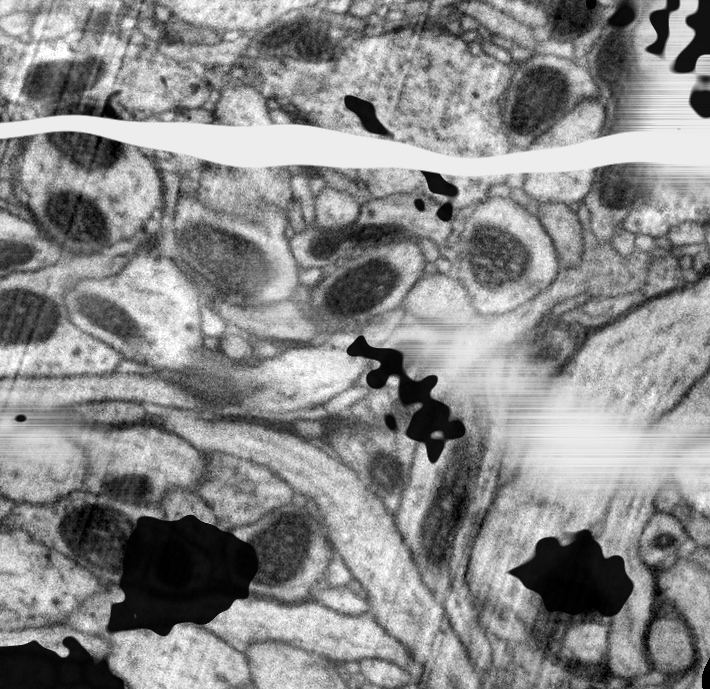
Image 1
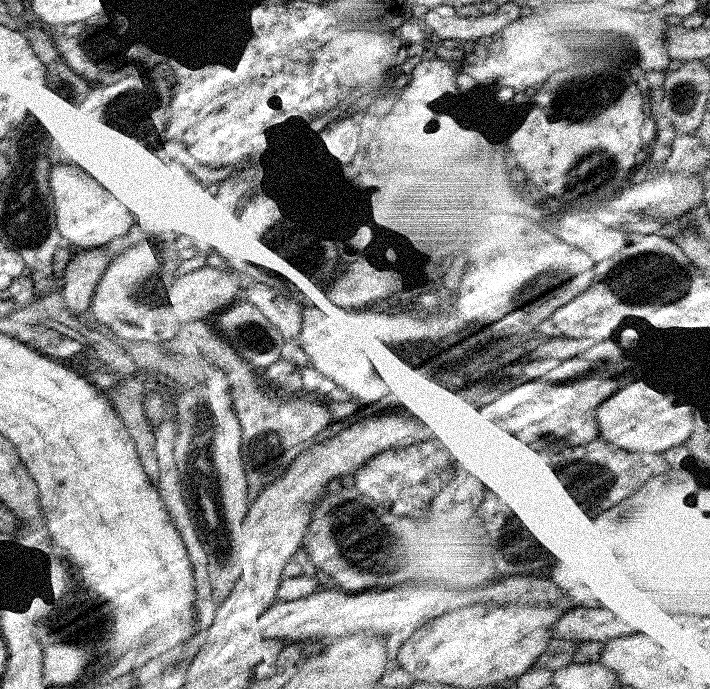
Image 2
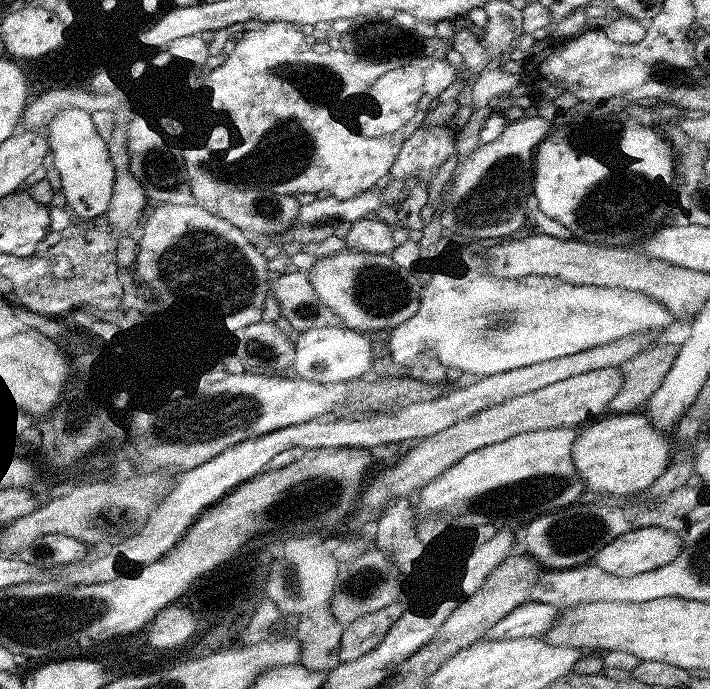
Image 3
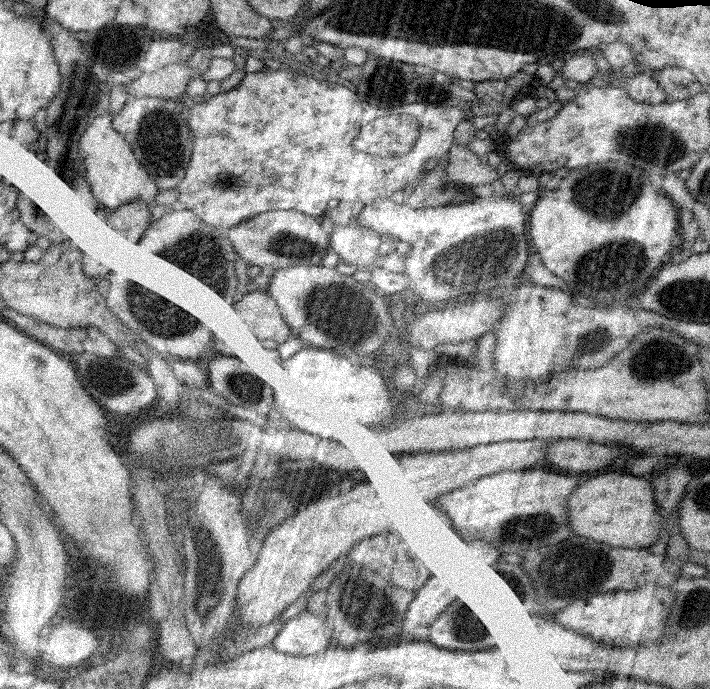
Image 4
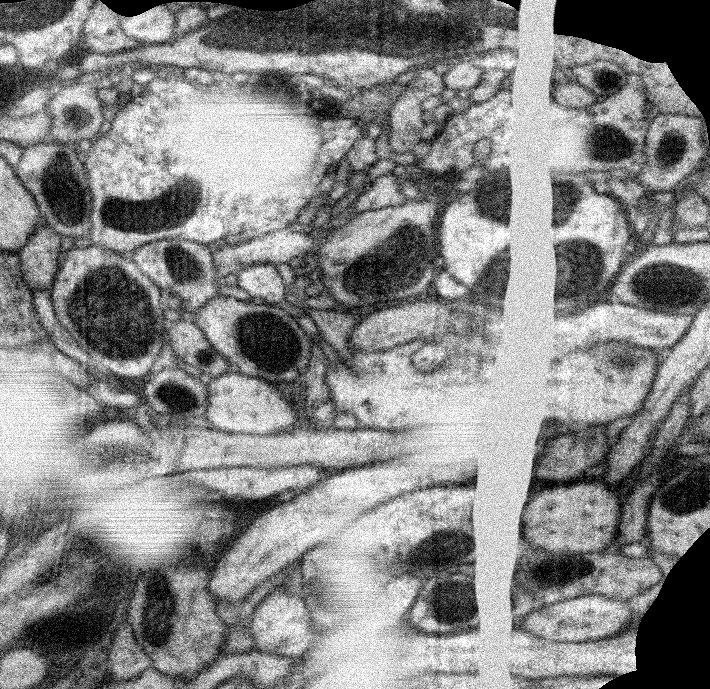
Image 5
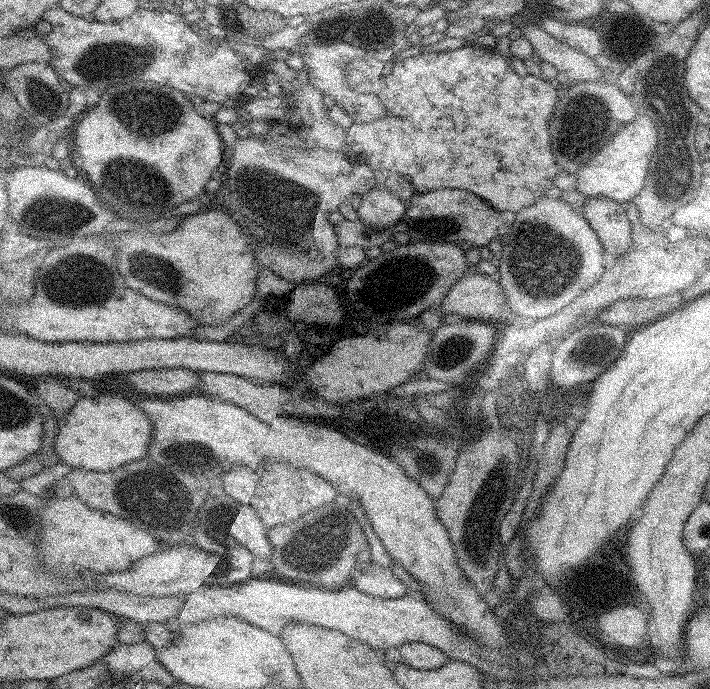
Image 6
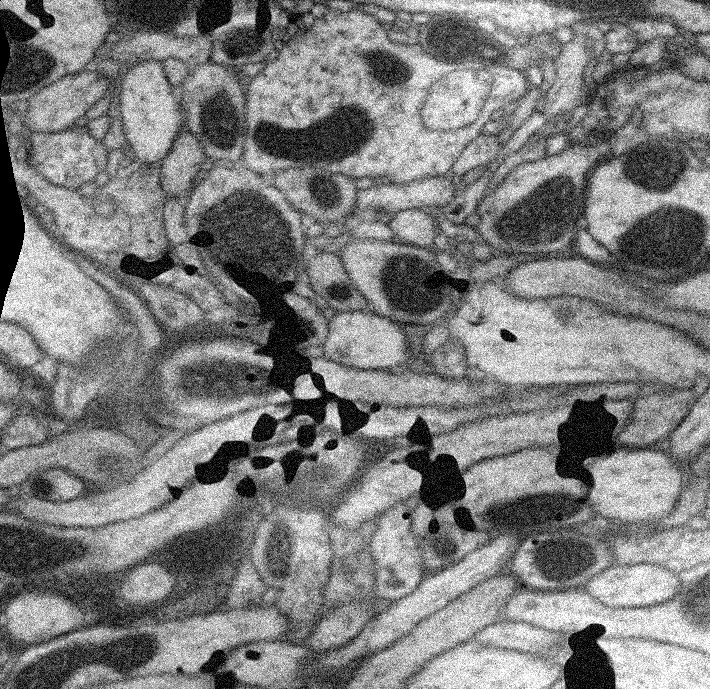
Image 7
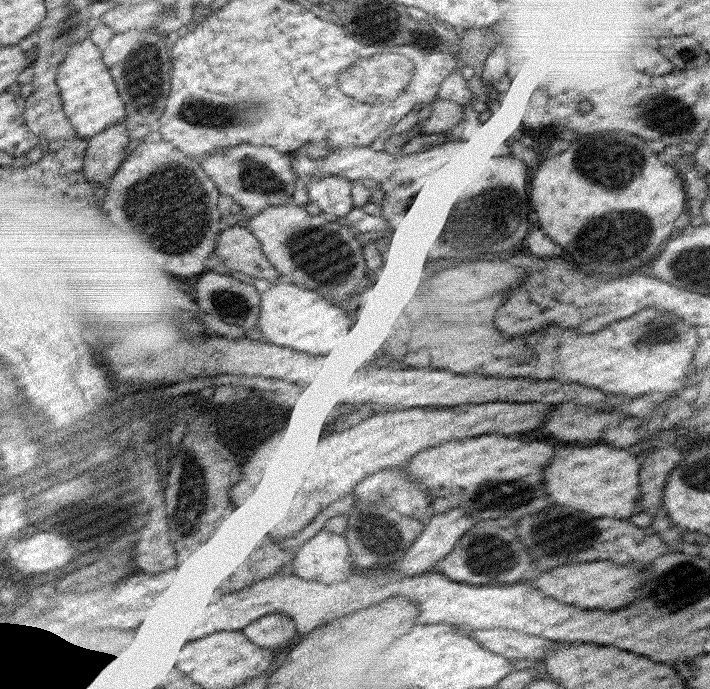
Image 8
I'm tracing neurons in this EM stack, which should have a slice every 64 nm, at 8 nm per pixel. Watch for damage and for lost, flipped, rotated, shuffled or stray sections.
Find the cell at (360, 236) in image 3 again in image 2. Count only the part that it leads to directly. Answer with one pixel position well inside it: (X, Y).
(336, 146)

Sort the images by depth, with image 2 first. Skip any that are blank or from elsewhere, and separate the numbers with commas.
2, 1, 6, 4, 8, 5, 7, 3

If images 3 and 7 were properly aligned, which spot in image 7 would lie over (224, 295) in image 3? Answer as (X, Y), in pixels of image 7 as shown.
(262, 263)

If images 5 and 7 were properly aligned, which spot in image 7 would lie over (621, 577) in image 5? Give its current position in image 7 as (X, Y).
(683, 545)

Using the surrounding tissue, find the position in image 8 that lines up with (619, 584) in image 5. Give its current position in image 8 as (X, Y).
(622, 554)

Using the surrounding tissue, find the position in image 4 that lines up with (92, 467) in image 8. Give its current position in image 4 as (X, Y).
(111, 553)

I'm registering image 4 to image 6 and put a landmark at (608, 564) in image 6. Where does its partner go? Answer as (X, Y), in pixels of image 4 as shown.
(86, 586)

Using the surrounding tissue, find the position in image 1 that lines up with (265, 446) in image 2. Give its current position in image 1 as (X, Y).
(386, 467)

